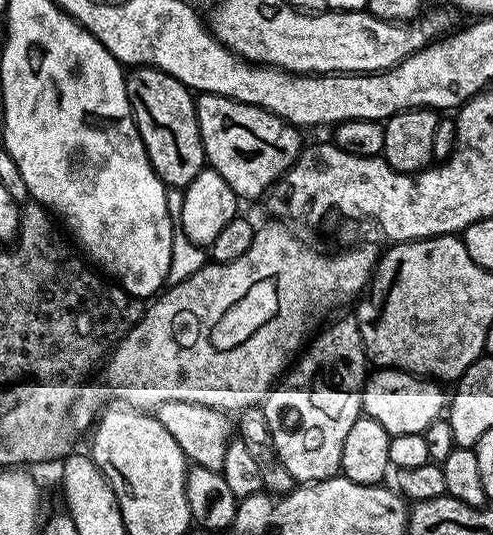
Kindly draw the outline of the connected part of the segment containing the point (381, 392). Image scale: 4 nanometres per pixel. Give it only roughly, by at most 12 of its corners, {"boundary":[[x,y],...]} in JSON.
{"boundary":[[379,368],[363,414],[391,435],[426,434],[444,417],[438,381]]}

